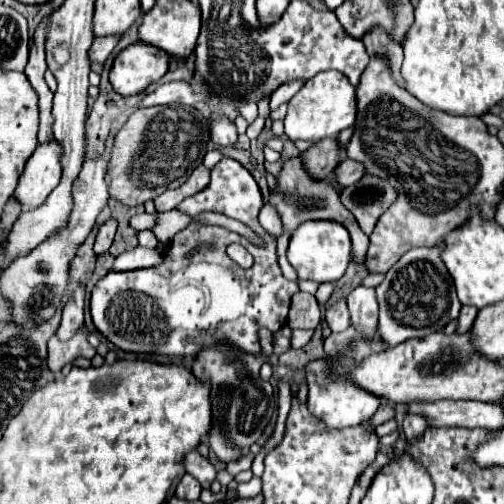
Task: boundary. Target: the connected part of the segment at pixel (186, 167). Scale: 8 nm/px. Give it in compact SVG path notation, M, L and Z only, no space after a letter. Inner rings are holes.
M163 105L133 111L113 141L107 169L111 175L109 195L133 207L153 199L165 189L177 189L189 179L191 171L203 163L209 141L209 119L193 105Z

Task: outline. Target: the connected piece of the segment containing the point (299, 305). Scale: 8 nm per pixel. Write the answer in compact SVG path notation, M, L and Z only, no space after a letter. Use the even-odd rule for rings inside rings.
M299 291L291 301L287 325L291 329L317 329L319 323L321 323L321 311L315 301L315 295Z

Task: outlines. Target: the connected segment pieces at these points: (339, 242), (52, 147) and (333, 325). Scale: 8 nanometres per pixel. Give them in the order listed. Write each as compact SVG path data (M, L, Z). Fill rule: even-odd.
M309 221L301 223L289 241L287 259L297 271L299 279L311 279L317 283L335 283L343 277L351 261L351 239L347 229L335 221Z
M55 139L47 143L47 147L39 145L35 155L27 161L23 175L19 177L19 185L13 197L23 205L23 209L37 209L45 203L49 193L59 183L59 145Z
M345 301L331 305L325 313L325 321L331 331L345 331L349 327L349 311L347 311Z

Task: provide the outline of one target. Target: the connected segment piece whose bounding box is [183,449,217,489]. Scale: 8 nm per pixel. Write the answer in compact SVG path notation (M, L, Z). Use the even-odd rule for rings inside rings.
M193 449L193 451L189 451L185 455L183 465L185 465L185 471L189 475L193 475L201 483L203 489L211 487L211 483L213 483L213 479L215 479L217 473L215 473L215 467L211 465L211 461L207 457L203 457L199 451Z

